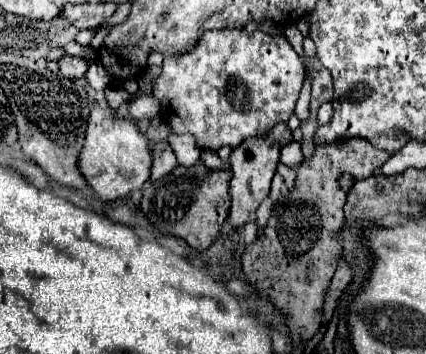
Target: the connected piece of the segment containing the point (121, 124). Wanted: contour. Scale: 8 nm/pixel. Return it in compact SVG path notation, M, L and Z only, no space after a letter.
M93 102L87 126L85 146L79 156L79 166L89 182L89 186L99 194L101 200L113 202L117 198L127 198L133 190L141 188L151 172L151 150L147 136L139 130L133 118L123 118L115 114L109 106L103 108L99 102Z

